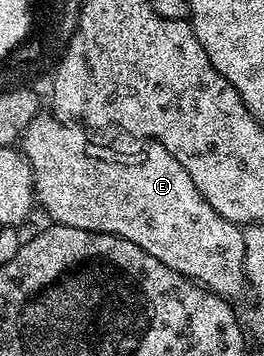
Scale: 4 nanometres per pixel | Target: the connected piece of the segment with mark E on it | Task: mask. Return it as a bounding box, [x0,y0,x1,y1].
[19,113,247,301]

